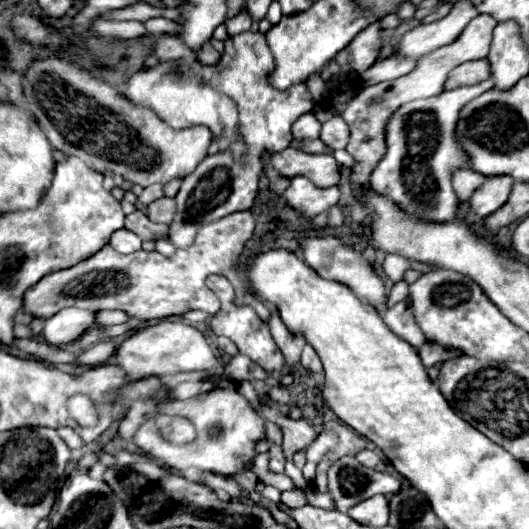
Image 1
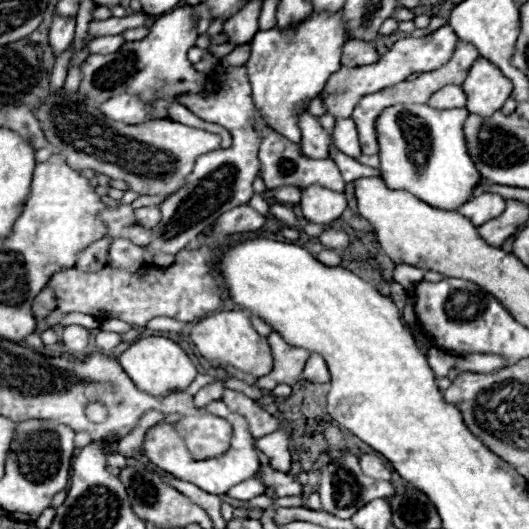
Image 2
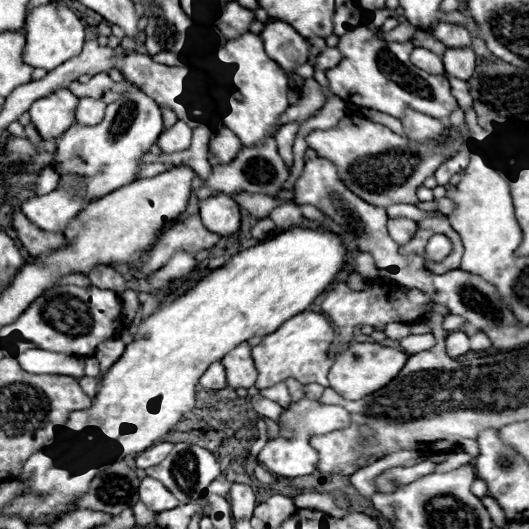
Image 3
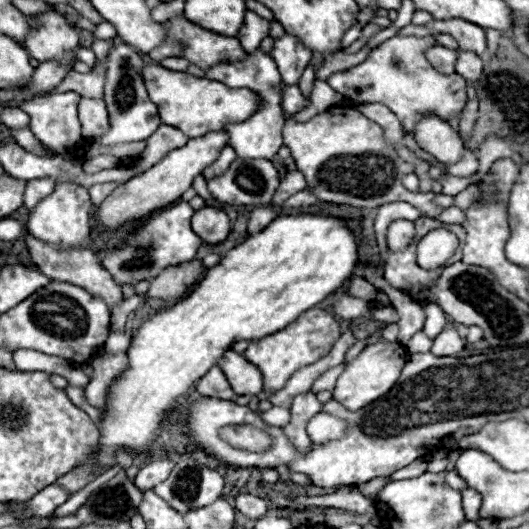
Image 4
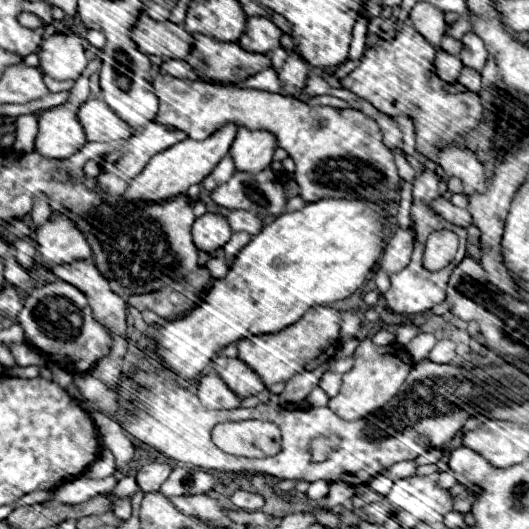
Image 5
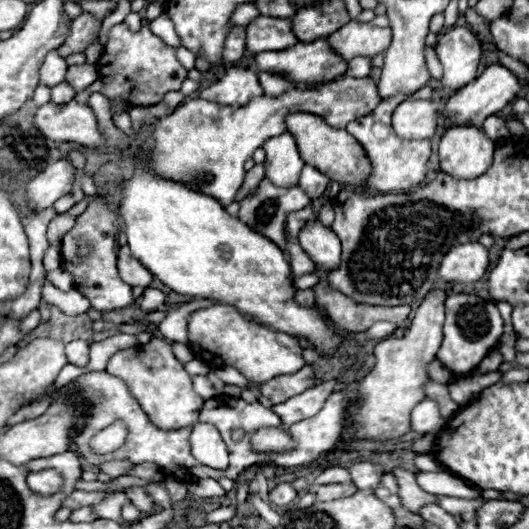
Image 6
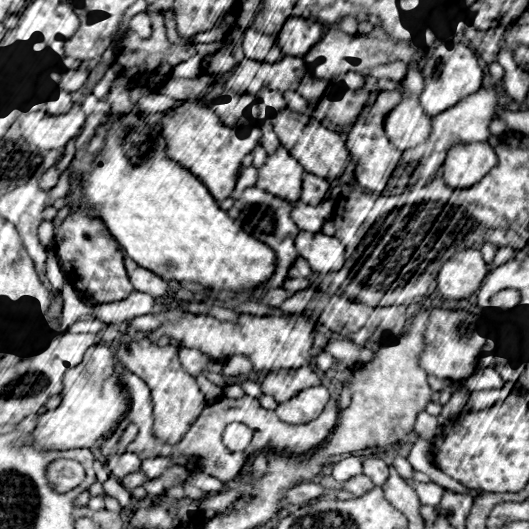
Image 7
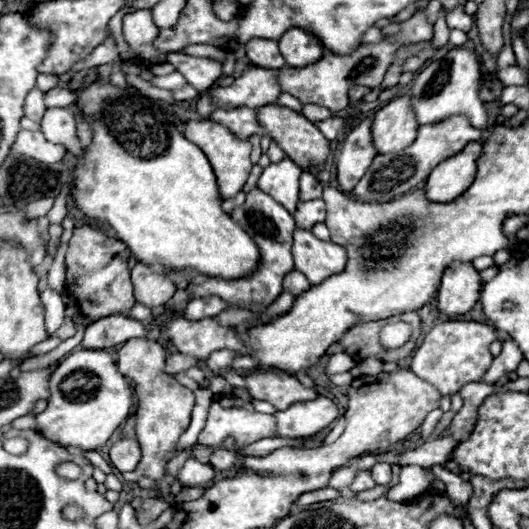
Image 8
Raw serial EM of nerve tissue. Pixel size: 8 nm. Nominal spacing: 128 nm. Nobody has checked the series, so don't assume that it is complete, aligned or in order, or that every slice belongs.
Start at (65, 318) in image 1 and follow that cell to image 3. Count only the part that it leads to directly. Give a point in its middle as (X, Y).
(457, 342)

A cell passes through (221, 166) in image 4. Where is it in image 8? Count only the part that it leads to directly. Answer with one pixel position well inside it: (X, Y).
(310, 188)

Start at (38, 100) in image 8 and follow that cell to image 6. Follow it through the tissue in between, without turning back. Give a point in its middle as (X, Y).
(53, 72)

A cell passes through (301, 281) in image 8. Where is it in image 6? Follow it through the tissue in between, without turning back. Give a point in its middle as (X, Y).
(300, 265)

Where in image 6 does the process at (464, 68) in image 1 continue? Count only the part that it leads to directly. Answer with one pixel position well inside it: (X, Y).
(412, 119)

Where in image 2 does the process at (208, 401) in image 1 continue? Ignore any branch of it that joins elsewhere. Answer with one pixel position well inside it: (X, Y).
(164, 446)

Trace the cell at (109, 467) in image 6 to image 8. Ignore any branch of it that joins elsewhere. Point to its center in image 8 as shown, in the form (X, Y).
(126, 454)

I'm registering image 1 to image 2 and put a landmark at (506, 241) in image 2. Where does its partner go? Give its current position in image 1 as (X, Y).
(501, 237)

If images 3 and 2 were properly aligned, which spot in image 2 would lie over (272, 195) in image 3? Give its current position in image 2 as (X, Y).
(273, 195)

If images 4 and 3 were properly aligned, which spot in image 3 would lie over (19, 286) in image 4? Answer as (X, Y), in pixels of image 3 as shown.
(23, 289)

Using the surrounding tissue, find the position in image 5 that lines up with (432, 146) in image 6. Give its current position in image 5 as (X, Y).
(94, 147)

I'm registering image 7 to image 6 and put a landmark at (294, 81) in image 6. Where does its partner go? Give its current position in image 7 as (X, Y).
(285, 85)

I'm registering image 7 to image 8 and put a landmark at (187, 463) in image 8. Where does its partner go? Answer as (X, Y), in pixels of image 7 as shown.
(191, 469)

